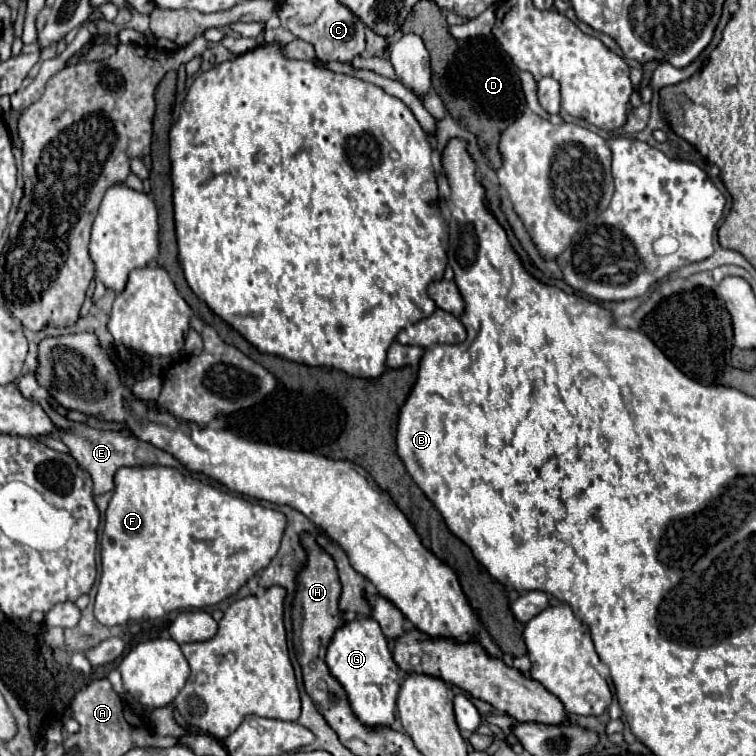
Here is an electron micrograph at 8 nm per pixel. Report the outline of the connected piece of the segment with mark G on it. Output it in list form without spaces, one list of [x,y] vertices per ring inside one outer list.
[[[364,617],[340,627],[328,645],[326,665],[330,669],[330,675],[336,677],[344,687],[350,707],[364,727],[376,731],[394,723],[396,697],[402,673],[400,667],[392,661],[388,639],[384,637],[380,625],[374,619]]]

